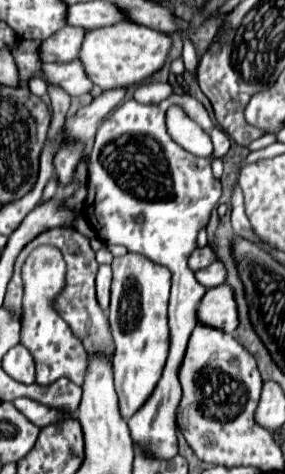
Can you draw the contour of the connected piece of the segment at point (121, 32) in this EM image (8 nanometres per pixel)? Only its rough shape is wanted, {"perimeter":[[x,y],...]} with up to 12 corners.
{"perimeter":[[132,21],[86,31],[78,59],[100,89],[168,59],[166,33]]}

